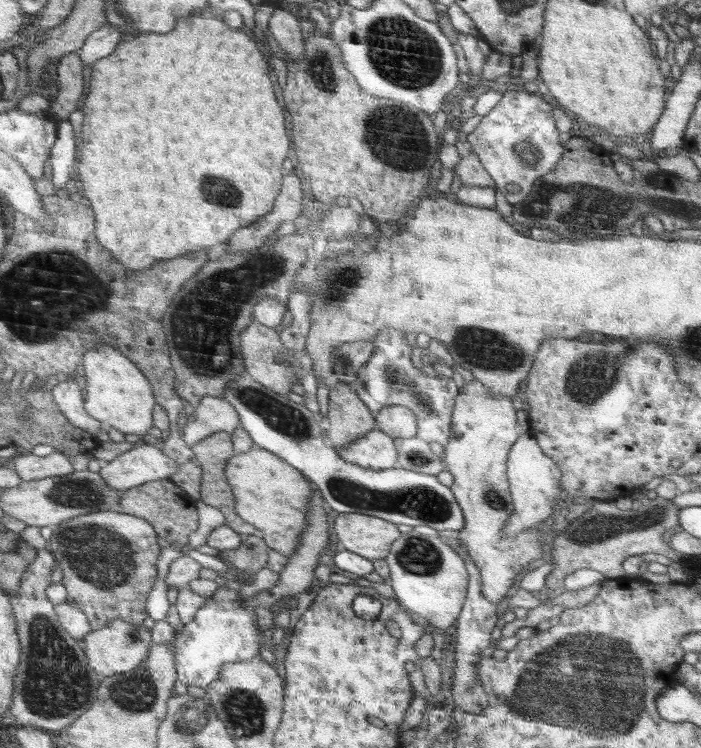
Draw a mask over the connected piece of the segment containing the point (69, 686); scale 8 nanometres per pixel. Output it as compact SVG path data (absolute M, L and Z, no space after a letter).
M48 547L40 549L39 558L28 568L24 575L20 594L12 596L16 616L19 618L20 641L23 642L23 663L20 664L19 676L15 680L15 702L11 713L24 726L38 727L47 732L69 729L83 714L90 711L92 704L98 700L98 690L104 678L96 673L88 659L87 649L80 646L79 640L63 626L56 604L48 597L51 587L52 572L58 566L57 558Z

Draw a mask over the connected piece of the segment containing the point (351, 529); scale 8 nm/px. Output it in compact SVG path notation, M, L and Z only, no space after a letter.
M359 512L334 515L331 524L340 548L370 560L386 559L391 544L400 536L396 524Z

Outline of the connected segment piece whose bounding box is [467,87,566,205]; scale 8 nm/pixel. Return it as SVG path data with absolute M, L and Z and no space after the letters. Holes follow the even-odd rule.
M510 88L503 93L500 102L482 118L478 127L470 132L470 142L483 167L495 181L496 190L506 197L510 204L522 203L528 197L534 180L548 174L560 161L565 152L562 142L558 140L558 130L552 118L552 106L542 100L541 93L529 93L519 88ZM512 184L521 188L518 192L508 192L506 186Z

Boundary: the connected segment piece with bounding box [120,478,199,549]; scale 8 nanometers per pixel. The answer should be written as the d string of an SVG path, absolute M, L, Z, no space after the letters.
M170 478L153 480L124 492L120 510L126 514L134 514L150 520L162 538L170 543L178 543L187 549L188 536L199 525L199 516L194 505L194 499L183 492L179 484Z

